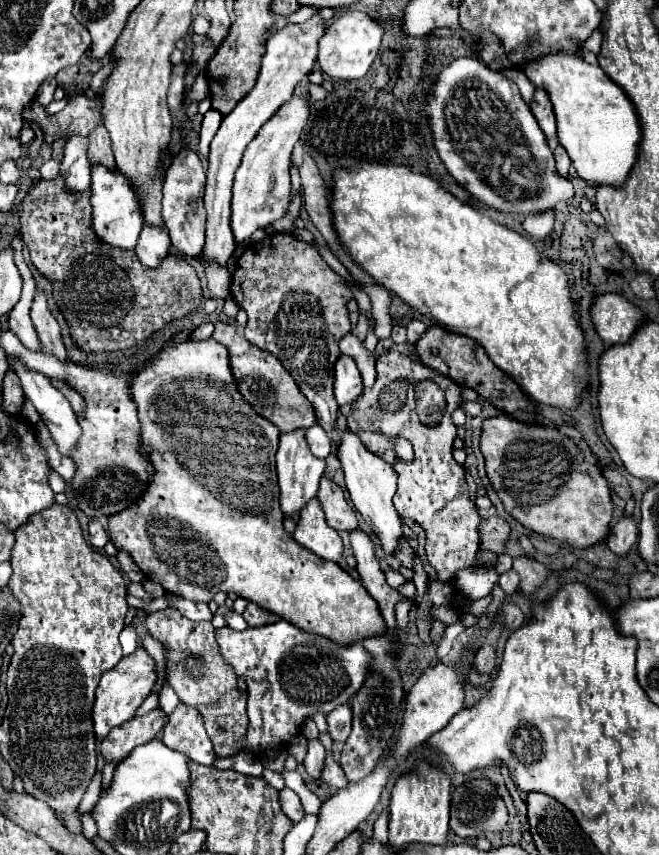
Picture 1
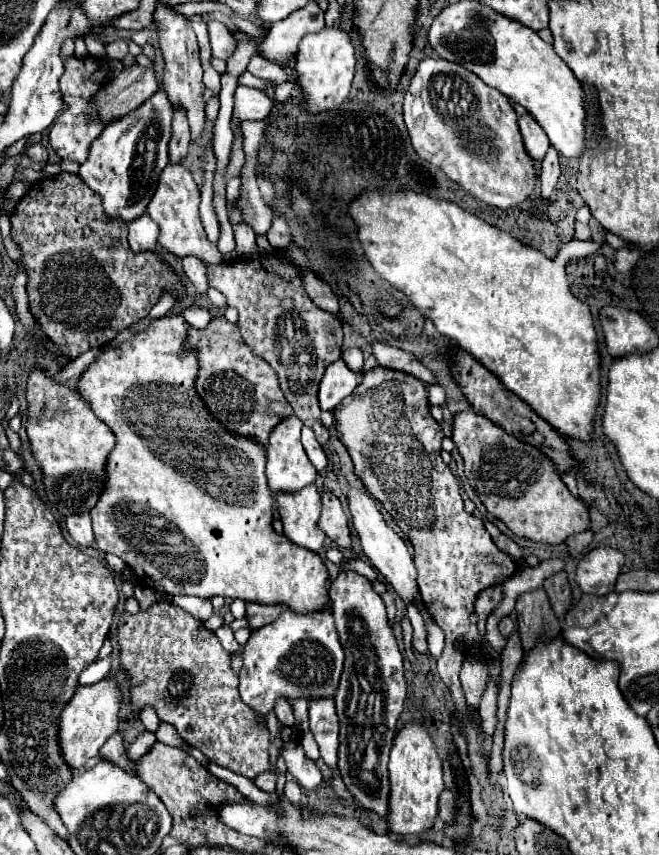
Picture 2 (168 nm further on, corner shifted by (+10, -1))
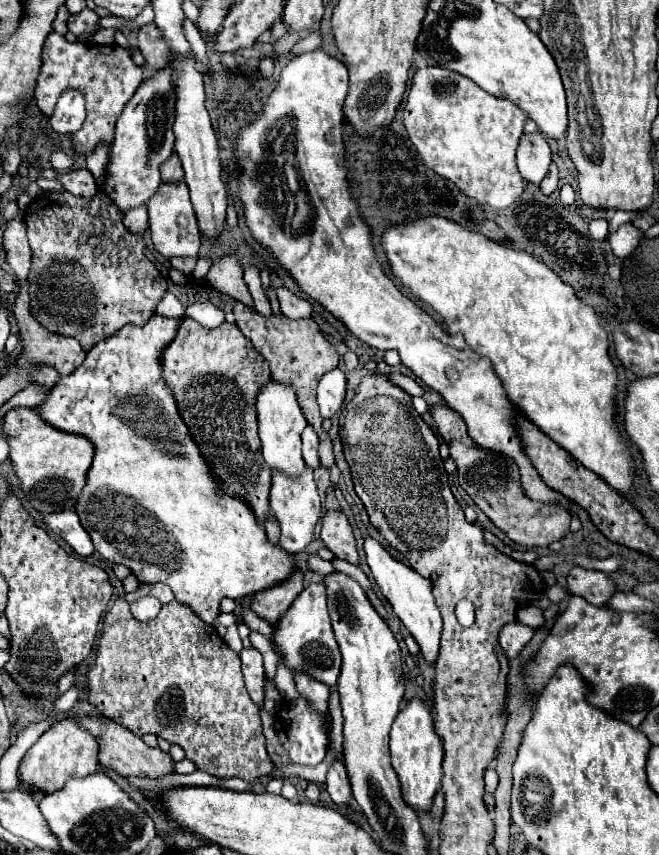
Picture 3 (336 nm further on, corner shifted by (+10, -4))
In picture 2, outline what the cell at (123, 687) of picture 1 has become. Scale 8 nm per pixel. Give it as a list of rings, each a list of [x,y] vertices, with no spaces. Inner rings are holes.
[[[106,677],[98,683],[78,687],[76,695],[60,715],[60,747],[64,749],[64,759],[68,761],[68,765],[72,765],[74,771],[80,771],[90,757],[96,757],[106,739],[118,731],[120,709],[122,691],[116,677]]]

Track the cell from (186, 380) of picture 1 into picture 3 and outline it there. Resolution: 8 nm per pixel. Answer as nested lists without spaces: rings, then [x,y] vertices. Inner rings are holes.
[[[154,314],[144,326],[128,324],[124,328],[120,328],[114,336],[98,342],[88,352],[82,366],[78,366],[72,374],[60,378],[60,382],[50,390],[48,398],[42,404],[38,404],[34,410],[46,424],[50,424],[62,432],[68,432],[68,434],[80,434],[80,436],[92,440],[92,444],[94,444],[94,462],[88,470],[86,486],[82,488],[82,494],[76,500],[76,514],[80,518],[80,524],[84,526],[84,530],[92,538],[94,548],[100,552],[100,556],[108,562],[128,566],[140,582],[164,582],[164,584],[168,584],[172,588],[176,600],[180,600],[182,604],[188,604],[196,612],[196,616],[200,616],[206,624],[212,624],[220,616],[218,604],[222,598],[240,600],[248,594],[256,594],[264,588],[270,588],[270,584],[276,584],[282,578],[286,578],[288,574],[292,574],[296,566],[294,566],[292,554],[286,554],[280,550],[280,546],[274,546],[268,542],[264,528],[256,524],[256,518],[252,516],[252,512],[248,512],[248,506],[244,502],[238,502],[232,498],[220,498],[216,494],[216,480],[212,480],[212,472],[208,472],[208,464],[204,462],[204,458],[200,456],[200,450],[196,448],[196,444],[188,436],[188,428],[180,420],[176,400],[172,400],[172,392],[168,392],[168,388],[164,386],[164,380],[160,378],[160,352],[166,348],[166,344],[172,342],[172,336],[176,334],[178,324],[180,324],[178,318],[164,318],[160,314]]]

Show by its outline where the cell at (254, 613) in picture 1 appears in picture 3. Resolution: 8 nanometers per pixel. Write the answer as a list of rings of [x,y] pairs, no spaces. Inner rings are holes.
[[[294,570],[286,580],[258,592],[250,604],[250,608],[264,620],[268,620],[272,626],[278,624],[280,616],[290,608],[294,598],[304,588],[304,574],[300,570]]]

